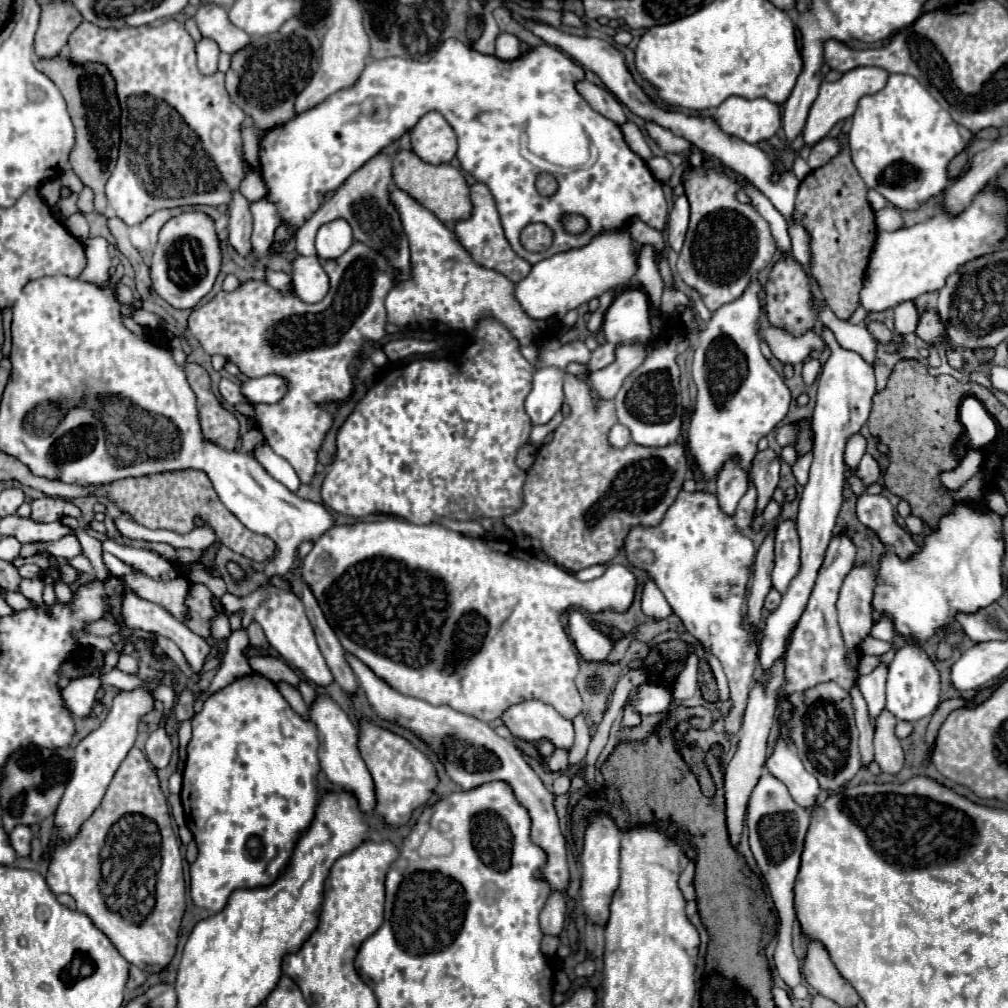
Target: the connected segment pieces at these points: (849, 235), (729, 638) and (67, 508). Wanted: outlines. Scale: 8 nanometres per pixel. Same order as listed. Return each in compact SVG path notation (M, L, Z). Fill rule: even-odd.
M839 133L841 151L827 165L813 169L799 187L797 215L811 233L811 277L819 285L827 307L839 317L849 319L859 307L859 289L863 287L863 275L869 265L871 249L877 237L875 213L867 201L869 187L859 177L851 163L847 135ZM819 213L823 219L819 219Z
M751 485L741 497L735 513L727 517L719 509L715 493L681 491L665 517L655 527L633 527L621 547L627 561L647 571L669 601L685 629L713 653L729 679L733 711L743 709L757 667L757 637L751 637L743 621L743 603L755 559L755 547L741 531L755 515L757 489Z
M43 497L43 499L35 499L31 503L33 511L31 511L31 519L39 521L39 523L51 523L57 521L65 515L79 519L81 517L81 509L77 505L73 505L67 499L51 499L51 497Z

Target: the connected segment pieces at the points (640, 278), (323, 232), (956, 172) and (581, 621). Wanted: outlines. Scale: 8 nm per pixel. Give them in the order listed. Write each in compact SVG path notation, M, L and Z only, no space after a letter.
M645 245L645 247L641 249L639 269L637 269L635 281L643 285L645 293L649 295L649 303L651 303L655 309L659 309L659 305L661 305L661 293L663 293L663 281L661 281L659 269L657 269L657 265L655 265L653 247L651 247L651 245Z
M335 219L325 223L317 231L317 255L321 259L337 259L353 245L353 231L351 225L343 219Z
M963 151L963 153L959 153L959 155L949 163L949 177L951 177L951 179L957 179L957 177L963 173L965 167L967 167L967 153Z
M569 611L567 633L573 645L579 651L579 657L585 661L605 661L613 649L613 641L603 633L595 631L581 611Z

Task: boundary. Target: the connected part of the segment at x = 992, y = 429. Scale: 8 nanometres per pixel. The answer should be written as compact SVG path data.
M967 397L961 403L959 416L963 427L965 427L967 441L973 449L987 447L997 439L995 419L987 413L987 409L975 397Z

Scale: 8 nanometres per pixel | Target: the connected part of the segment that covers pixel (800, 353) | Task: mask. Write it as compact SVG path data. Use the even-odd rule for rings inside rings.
M767 327L767 329L759 329L759 335L769 345L771 353L785 365L803 363L813 349L825 347L825 343L813 331L807 331L805 335L793 337L783 329Z

